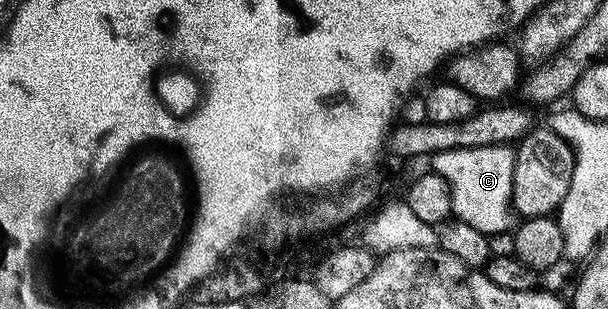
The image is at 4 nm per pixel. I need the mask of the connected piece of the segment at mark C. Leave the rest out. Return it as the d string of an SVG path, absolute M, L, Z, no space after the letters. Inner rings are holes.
M510 145L461 148L440 152L432 157L432 171L449 182L453 194L454 217L488 238L514 229L513 178L516 168L516 149Z

